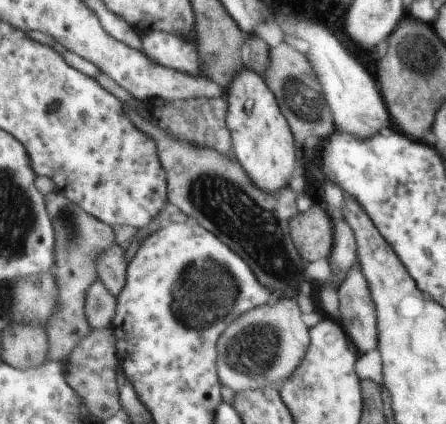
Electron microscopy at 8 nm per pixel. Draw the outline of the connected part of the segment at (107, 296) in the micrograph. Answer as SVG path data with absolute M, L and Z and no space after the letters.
M98 281L87 294L85 310L92 328L110 327L117 314L117 297Z

